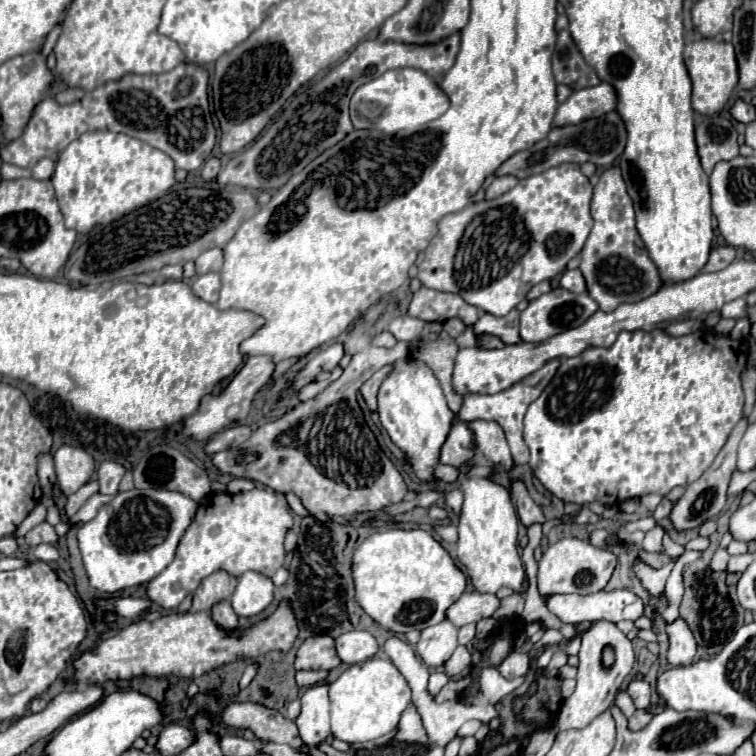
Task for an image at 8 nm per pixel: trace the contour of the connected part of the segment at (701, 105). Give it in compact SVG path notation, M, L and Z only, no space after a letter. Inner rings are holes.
M696 38L694 42L686 44L684 62L692 80L692 108L706 116L722 112L738 86L738 68L732 44L724 42L722 38Z

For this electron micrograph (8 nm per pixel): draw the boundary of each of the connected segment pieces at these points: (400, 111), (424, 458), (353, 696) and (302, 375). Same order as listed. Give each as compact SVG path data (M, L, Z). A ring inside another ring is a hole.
M396 68L388 70L376 80L362 84L352 100L350 100L350 120L354 128L406 128L406 126L420 126L430 120L436 120L448 110L448 98L438 88L438 84L426 76L422 70L416 68Z
M402 358L394 364L378 392L378 416L392 442L412 458L412 470L420 480L432 480L432 466L438 464L440 446L454 422L454 414L446 404L440 382L434 372L416 358Z
M370 658L352 664L340 678L330 684L330 724L332 736L348 744L374 740L390 734L402 710L410 704L410 688L400 670L382 658Z
M332 344L328 348L320 348L318 352L314 352L306 366L296 374L294 382L290 384L290 388L294 392L298 392L300 388L304 388L306 384L314 382L314 378L320 374L320 372L330 372L334 370L334 366L338 366L340 358L344 356L344 350L342 350L342 344Z

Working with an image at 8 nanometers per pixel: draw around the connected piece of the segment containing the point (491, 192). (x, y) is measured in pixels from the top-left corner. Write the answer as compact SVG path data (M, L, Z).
M496 176L494 182L486 188L486 198L496 198L504 192L508 192L508 188L514 188L518 184L518 178L516 176Z

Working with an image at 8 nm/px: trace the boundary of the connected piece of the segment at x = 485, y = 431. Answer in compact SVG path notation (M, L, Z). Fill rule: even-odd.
M474 420L474 422L464 422L464 424L474 432L476 446L486 458L496 460L504 464L506 468L512 466L512 456L510 456L508 442L500 424L486 422L486 420Z

